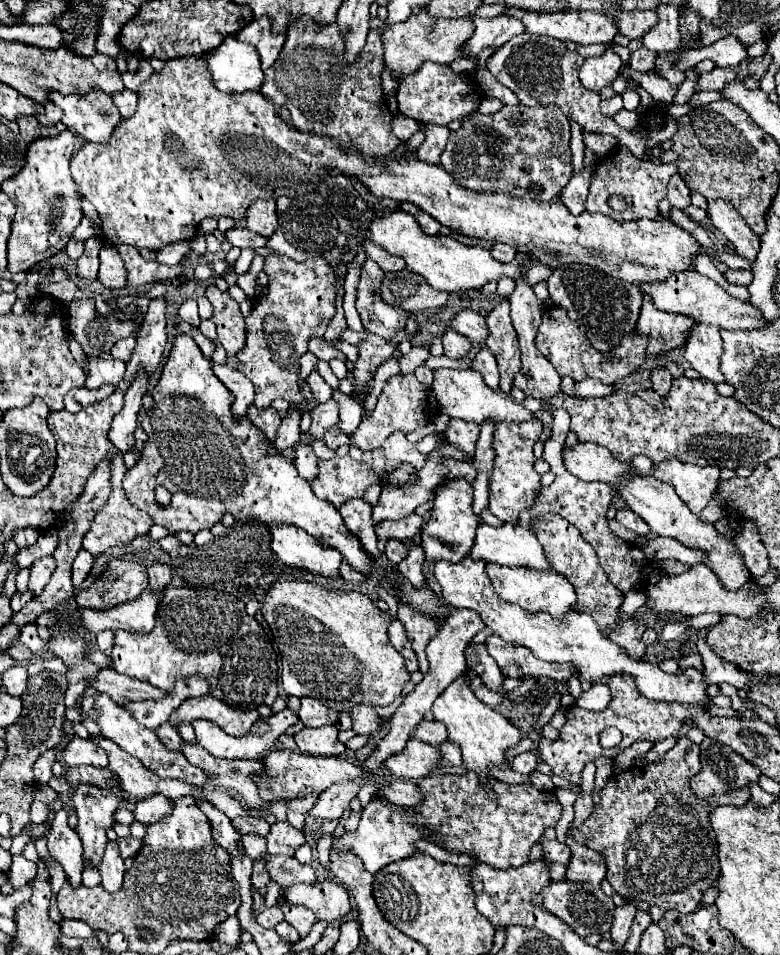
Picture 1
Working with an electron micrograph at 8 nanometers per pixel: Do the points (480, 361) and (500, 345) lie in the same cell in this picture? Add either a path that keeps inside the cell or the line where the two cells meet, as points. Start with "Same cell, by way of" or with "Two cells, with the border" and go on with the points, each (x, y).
Two cells, with the border (485, 345), (492, 351), (492, 354), (494, 354), (495, 356), (498, 368), (500, 370), (500, 390), (502, 391)

